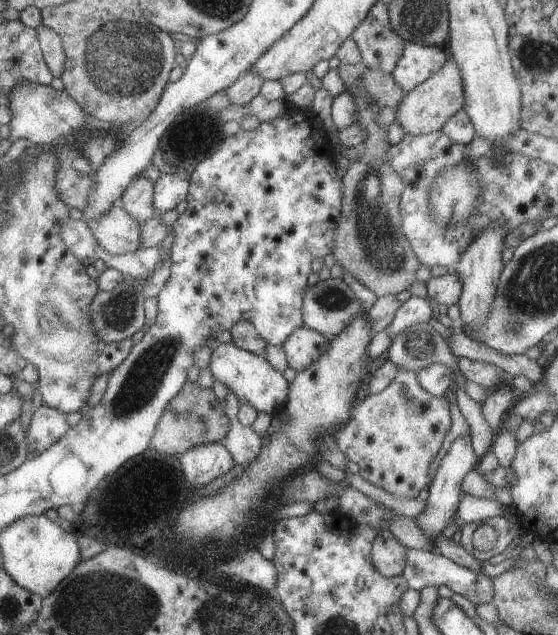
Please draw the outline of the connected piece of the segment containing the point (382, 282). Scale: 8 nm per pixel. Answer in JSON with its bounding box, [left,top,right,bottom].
[332,70,420,297]

